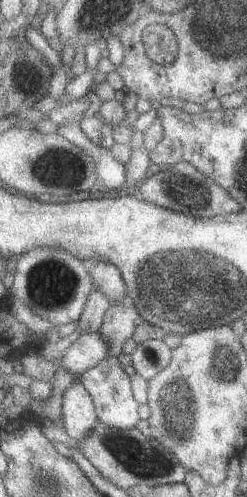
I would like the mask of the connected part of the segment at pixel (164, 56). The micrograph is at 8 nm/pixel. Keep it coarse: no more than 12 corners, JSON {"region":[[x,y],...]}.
{"region":[[169,25],[148,26],[145,52],[157,64],[171,66],[181,44]]}

